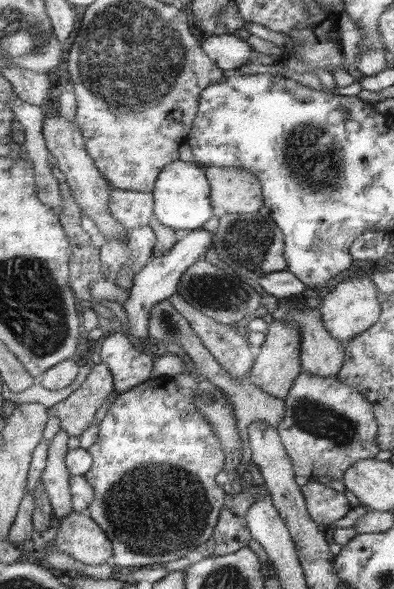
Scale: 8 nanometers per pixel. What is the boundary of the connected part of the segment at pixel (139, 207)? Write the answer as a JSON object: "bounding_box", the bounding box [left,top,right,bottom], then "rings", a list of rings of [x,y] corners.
{"bounding_box":[109,188,155,234],"rings":[[[112,188],[109,209],[117,217],[127,234],[129,231],[149,223],[154,216],[155,198],[152,193]]]}

